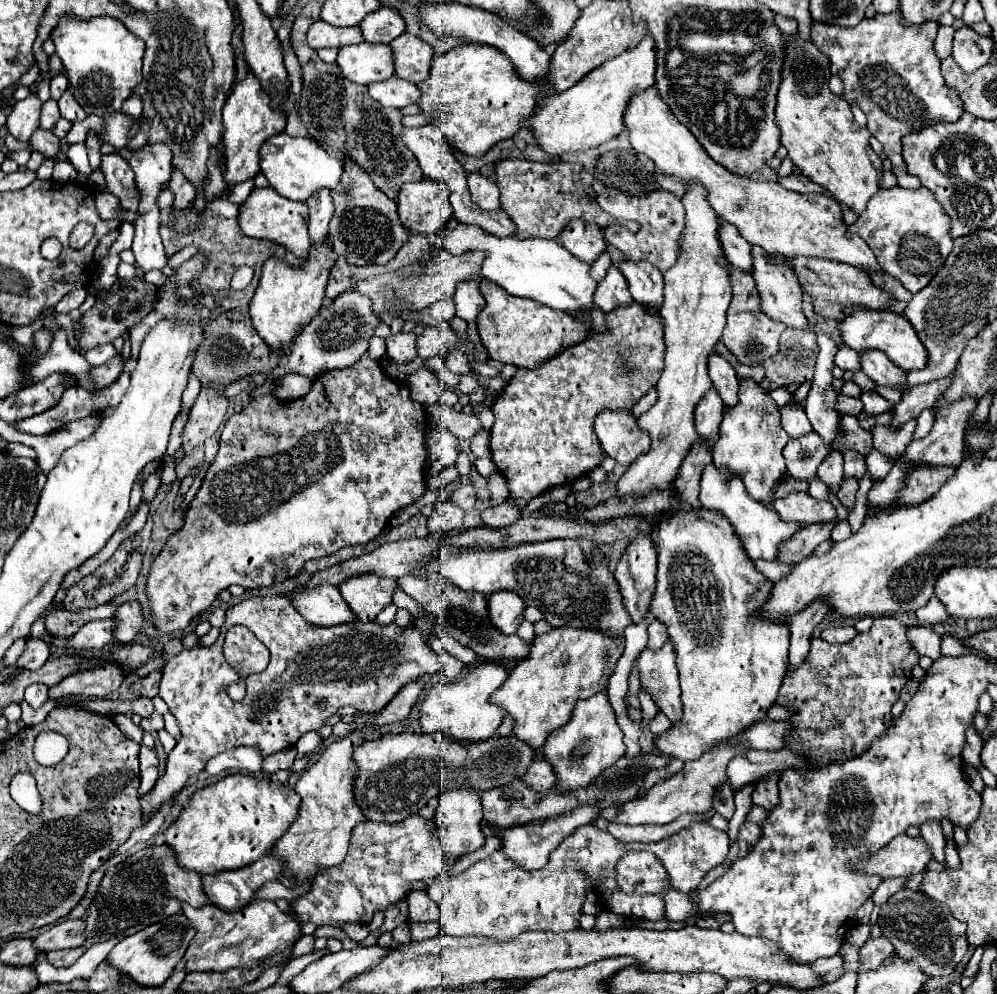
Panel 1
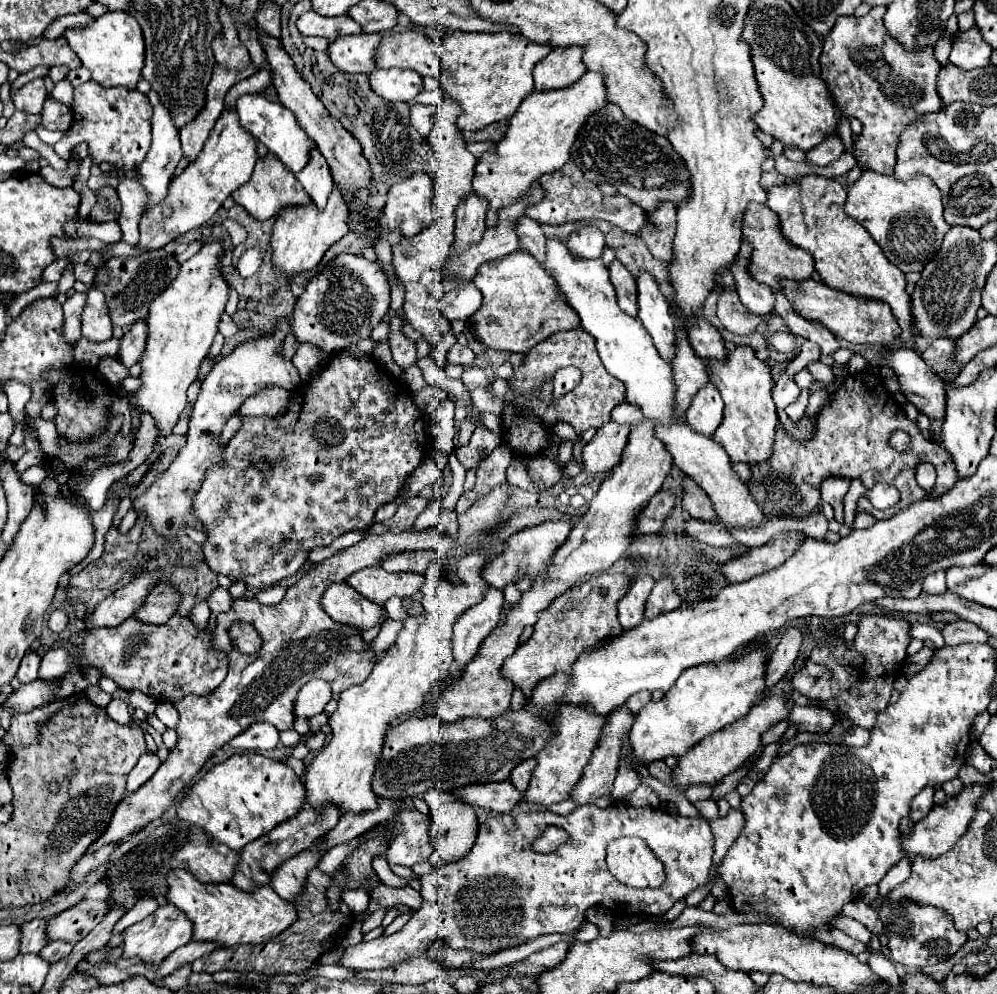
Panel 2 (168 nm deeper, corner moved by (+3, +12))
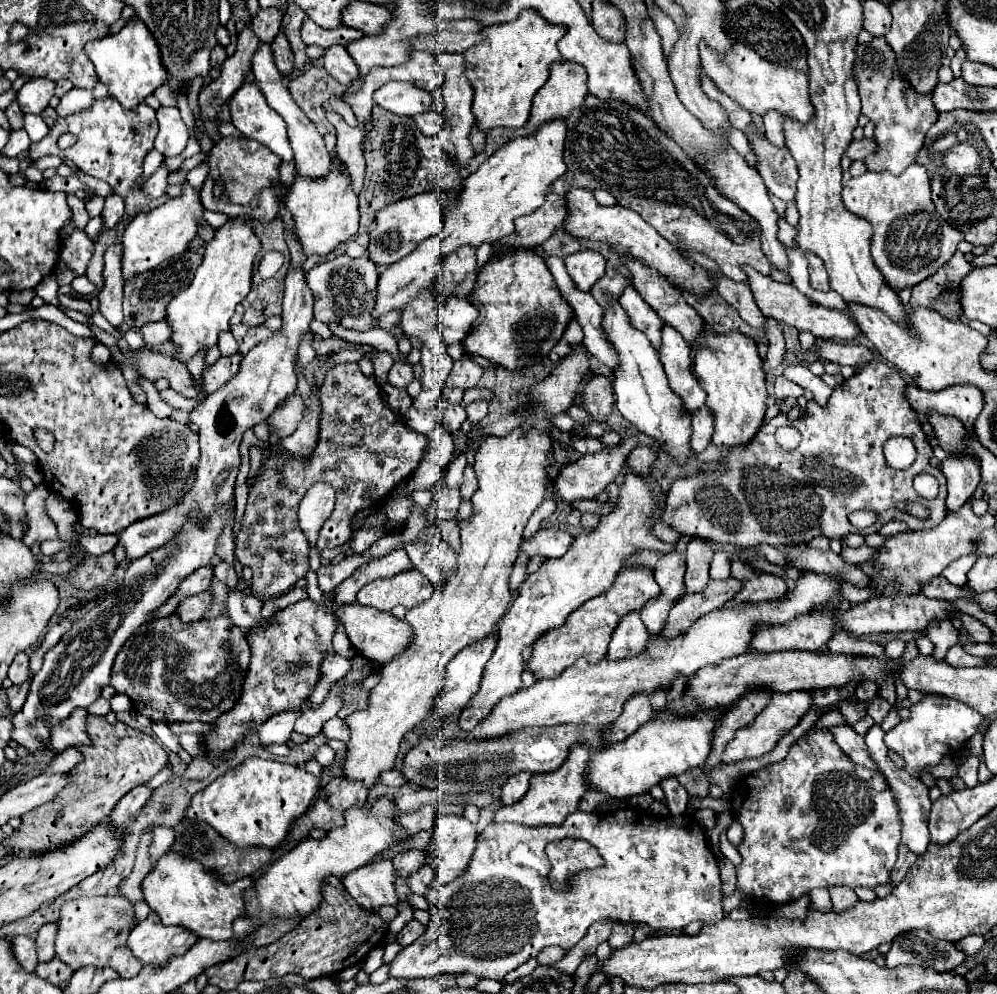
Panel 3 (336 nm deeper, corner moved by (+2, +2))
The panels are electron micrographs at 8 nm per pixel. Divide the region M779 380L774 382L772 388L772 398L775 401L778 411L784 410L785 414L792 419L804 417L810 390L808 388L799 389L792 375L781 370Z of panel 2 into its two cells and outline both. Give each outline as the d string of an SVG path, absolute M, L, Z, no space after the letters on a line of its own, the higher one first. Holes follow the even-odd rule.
M786 369L781 370L780 375L779 380L774 382L772 388L772 398L775 401L778 411L784 410L785 407L796 402L799 393L801 393L798 384L796 384L792 375L786 372Z
M808 388L801 389L801 393L799 393L799 397L796 402L793 402L792 405L785 407L784 412L787 414L787 416L789 416L789 418L801 419L801 417L804 417L804 412L810 397L809 391L810 390Z

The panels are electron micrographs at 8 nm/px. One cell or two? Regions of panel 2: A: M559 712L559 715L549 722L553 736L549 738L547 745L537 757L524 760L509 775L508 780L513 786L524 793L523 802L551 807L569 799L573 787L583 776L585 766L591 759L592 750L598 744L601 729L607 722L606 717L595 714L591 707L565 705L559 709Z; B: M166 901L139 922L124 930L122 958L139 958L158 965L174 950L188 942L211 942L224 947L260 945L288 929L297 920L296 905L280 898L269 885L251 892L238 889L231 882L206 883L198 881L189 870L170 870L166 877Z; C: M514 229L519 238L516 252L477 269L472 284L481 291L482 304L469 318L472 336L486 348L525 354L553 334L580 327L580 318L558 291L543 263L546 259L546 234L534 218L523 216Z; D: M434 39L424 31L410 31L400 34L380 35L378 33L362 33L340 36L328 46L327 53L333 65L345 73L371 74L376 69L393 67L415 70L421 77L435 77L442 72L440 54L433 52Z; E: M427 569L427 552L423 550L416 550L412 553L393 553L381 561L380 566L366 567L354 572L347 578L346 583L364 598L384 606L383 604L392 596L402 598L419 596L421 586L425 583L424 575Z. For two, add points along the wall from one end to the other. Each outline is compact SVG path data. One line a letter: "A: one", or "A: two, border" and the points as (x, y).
A: two, border (535, 758), (536, 764), (532, 769), (528, 786), (524, 793)
B: two, border (165, 902), (171, 903), (180, 909), (190, 920), (192, 923), (192, 939)
C: two, border (519, 249), (527, 250), (542, 264)
D: two, border (382, 35), (374, 49), (374, 64), (376, 68)
E: two, border (379, 566), (390, 572), (408, 571), (423, 575)

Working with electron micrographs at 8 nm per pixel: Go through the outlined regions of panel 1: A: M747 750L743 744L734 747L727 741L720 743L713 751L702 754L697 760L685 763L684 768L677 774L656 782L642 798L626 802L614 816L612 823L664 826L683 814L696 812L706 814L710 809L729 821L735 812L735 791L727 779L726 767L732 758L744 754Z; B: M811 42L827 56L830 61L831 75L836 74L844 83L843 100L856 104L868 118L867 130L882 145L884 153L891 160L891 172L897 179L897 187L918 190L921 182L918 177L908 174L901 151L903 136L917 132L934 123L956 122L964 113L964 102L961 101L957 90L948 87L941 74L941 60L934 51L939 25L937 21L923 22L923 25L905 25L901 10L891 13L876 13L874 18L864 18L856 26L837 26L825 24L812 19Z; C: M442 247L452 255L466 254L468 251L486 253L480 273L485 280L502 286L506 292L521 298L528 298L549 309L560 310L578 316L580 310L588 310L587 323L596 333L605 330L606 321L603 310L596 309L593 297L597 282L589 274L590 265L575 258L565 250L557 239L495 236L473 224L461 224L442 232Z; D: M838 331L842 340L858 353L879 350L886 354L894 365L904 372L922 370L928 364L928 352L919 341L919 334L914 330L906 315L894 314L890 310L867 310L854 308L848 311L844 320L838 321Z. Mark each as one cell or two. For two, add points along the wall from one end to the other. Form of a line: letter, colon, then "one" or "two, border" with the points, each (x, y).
A: two, border (726, 778), (712, 796), (712, 808)
B: one
C: one
D: one

